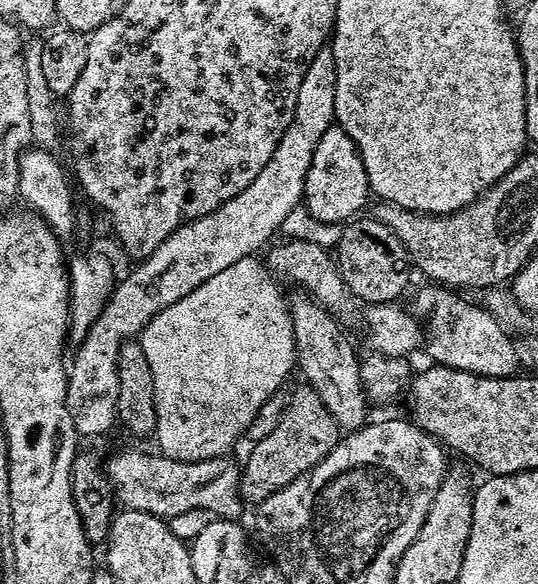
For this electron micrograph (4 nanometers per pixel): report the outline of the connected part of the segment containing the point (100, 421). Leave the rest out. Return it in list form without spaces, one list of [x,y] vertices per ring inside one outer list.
[[[281,147],[272,156],[266,168],[260,172],[258,179],[250,187],[246,187],[234,199],[219,205],[212,213],[202,215],[193,221],[180,225],[163,243],[148,257],[139,262],[140,265],[133,273],[119,278],[118,284],[112,291],[108,304],[89,329],[87,335],[79,344],[80,350],[76,358],[71,358],[68,369],[68,390],[66,391],[66,407],[70,411],[70,419],[74,419],[74,427],[81,438],[100,437],[117,424],[116,404],[120,394],[118,383],[118,355],[125,341],[139,338],[144,329],[153,320],[152,313],[160,313],[163,309],[179,306],[185,297],[189,297],[198,287],[202,287],[210,279],[214,279],[226,267],[238,263],[238,259],[259,254],[264,244],[267,246],[273,240],[272,236],[280,229],[280,224],[296,209],[296,204],[304,201],[304,184],[308,179],[312,166],[313,150],[287,149]]]

